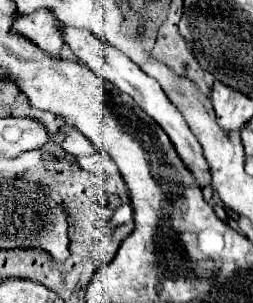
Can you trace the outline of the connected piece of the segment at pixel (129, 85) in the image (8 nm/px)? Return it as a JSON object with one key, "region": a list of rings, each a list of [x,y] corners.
{"region":[[[64,27],[64,41],[70,45],[70,49],[74,51],[74,55],[84,63],[88,65],[98,77],[114,83],[120,91],[128,93],[152,119],[158,121],[158,125],[168,133],[170,141],[174,143],[176,147],[176,153],[180,155],[180,159],[186,163],[186,167],[194,173],[196,181],[200,187],[204,187],[206,183],[210,183],[210,171],[208,171],[208,163],[202,155],[202,147],[198,143],[198,139],[190,133],[186,121],[184,121],[184,115],[180,113],[180,109],[176,109],[176,105],[172,105],[172,101],[168,101],[168,97],[164,95],[162,87],[158,85],[156,79],[148,77],[136,63],[132,63],[124,53],[120,53],[118,49],[114,49],[112,45],[108,45],[108,41],[100,41],[98,37],[94,37],[92,33],[88,31],[82,31],[82,29],[76,29],[76,27]]]}

